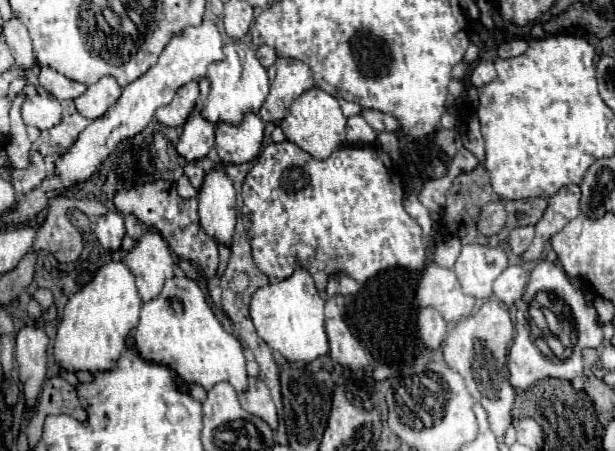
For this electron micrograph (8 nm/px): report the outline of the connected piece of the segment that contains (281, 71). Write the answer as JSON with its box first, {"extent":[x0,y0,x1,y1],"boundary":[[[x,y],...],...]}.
{"extent":[259,59,315,121],"boundary":[[[277,59],[275,65],[271,65],[269,71],[269,81],[271,81],[271,93],[267,101],[263,103],[259,117],[263,121],[281,121],[291,103],[311,89],[315,85],[311,69],[297,59]]]}

